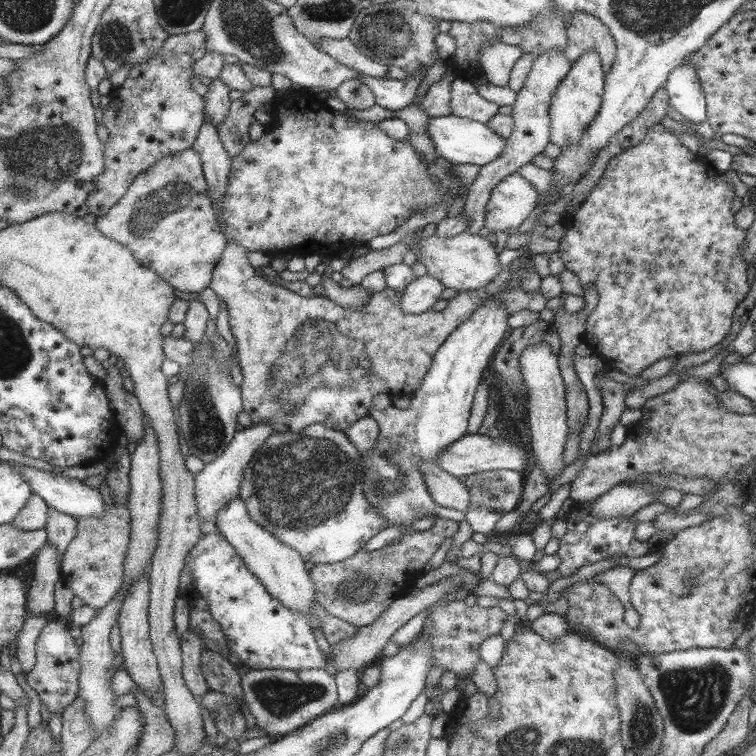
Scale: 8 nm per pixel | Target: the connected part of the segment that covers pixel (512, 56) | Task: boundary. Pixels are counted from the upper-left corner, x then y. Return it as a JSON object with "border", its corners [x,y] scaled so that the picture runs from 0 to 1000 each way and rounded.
{"border":[[[659,52],[635,62],[635,87],[646,108],[656,114],[669,114],[676,93],[690,74],[687,61],[677,61]]]}

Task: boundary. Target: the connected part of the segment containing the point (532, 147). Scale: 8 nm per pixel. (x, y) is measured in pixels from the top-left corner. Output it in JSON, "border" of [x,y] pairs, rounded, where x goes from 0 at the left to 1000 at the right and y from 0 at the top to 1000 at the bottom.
{"border":[[[729,66],[714,73],[708,79],[696,110],[684,122],[683,135],[679,138],[676,155],[679,156],[679,171],[675,180],[668,185],[665,200],[659,209],[649,216],[640,217],[630,237],[618,249],[618,266],[612,278],[619,291],[619,306],[622,310],[632,310],[642,299],[642,272],[648,265],[651,253],[667,235],[684,228],[694,217],[704,214],[709,204],[717,204],[720,196],[729,188],[729,130],[741,107],[754,95],[755,81],[741,67]]]}

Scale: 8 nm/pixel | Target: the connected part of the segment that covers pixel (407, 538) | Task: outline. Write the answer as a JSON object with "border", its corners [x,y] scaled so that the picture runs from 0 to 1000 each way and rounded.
{"border":[[[575,683],[574,693],[570,698],[561,702],[546,702],[537,705],[528,716],[511,721],[507,725],[495,729],[476,726],[468,735],[442,746],[421,746],[410,754],[411,769],[417,778],[417,794],[427,802],[429,807],[466,825],[466,828],[480,829],[489,828],[507,810],[517,802],[522,794],[532,792],[546,778],[549,778],[549,767],[561,759],[558,751],[563,749],[563,743],[582,728],[582,721],[590,712],[595,712],[603,706],[607,692],[597,688]]]}

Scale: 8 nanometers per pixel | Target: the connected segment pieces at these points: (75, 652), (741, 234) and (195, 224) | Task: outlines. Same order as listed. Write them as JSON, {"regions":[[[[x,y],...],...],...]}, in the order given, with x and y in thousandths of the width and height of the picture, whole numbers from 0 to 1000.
{"regions":[[[[66,820],[52,839],[48,851],[48,881],[34,892],[33,906],[46,915],[46,925],[61,937],[60,950],[77,947],[102,926],[107,878],[104,877],[104,854],[93,840],[93,827],[83,821]]],[[[881,161],[862,165],[844,190],[827,197],[806,212],[791,246],[769,270],[765,279],[757,283],[758,299],[749,304],[749,312],[741,317],[738,333],[746,345],[747,357],[754,357],[765,365],[772,385],[776,385],[782,377],[788,380],[792,397],[788,409],[776,418],[772,452],[786,463],[786,467],[804,478],[807,488],[825,492],[836,499],[845,497],[849,491],[877,474],[894,475],[911,467],[939,463],[963,444],[971,410],[987,394],[987,389],[992,388],[992,376],[987,368],[987,347],[981,344],[980,331],[980,323],[988,316],[988,307],[974,300],[972,284],[966,278],[972,258],[968,241],[947,228],[934,214],[931,206],[915,202],[902,192],[899,179],[888,172]]],[[[250,197],[221,204],[204,216],[173,242],[168,257],[147,275],[142,284],[130,287],[127,303],[147,317],[157,320],[173,331],[179,344],[190,354],[201,356],[212,366],[233,381],[246,388],[267,388],[276,385],[284,353],[300,331],[300,313],[290,299],[279,261],[275,259],[272,228],[269,222],[269,208],[265,201]]]]}

